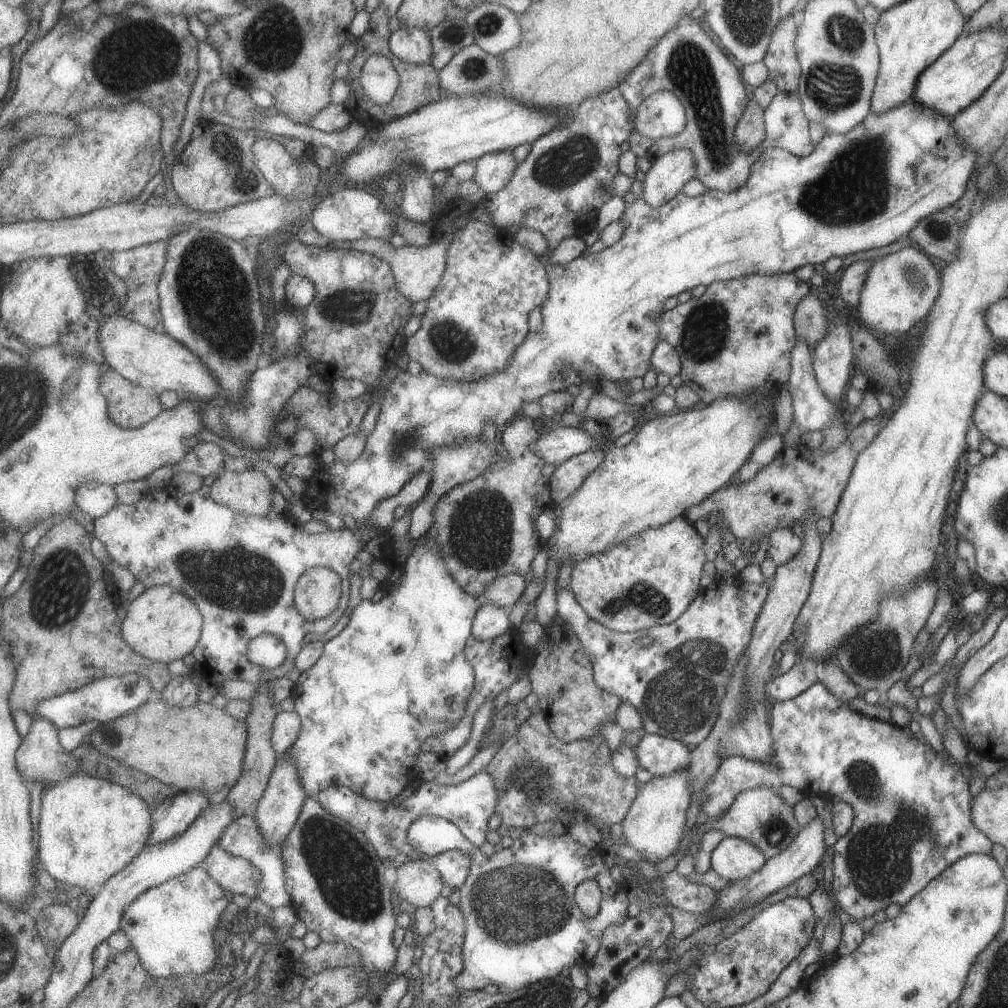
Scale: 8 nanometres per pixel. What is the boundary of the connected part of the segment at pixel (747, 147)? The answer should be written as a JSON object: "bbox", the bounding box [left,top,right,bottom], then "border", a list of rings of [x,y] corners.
{"bbox":[735,100,765,154],"border":[[[747,100],[737,124],[735,124],[735,142],[739,142],[739,148],[747,154],[755,146],[760,146],[765,138],[764,129],[765,110],[753,100]]]}

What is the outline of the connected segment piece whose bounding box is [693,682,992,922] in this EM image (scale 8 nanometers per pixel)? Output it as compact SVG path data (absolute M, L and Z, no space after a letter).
M819 682L811 684L807 690L801 692L793 698L784 701L774 701L768 704L768 718L769 728L772 738L771 744L771 764L767 762L757 762L757 760L747 760L741 756L727 757L721 764L719 770L711 776L711 780L707 780L703 792L695 794L693 797L699 802L700 808L708 817L715 820L723 814L723 810L733 802L733 799L739 792L749 790L750 788L757 788L758 786L766 786L767 788L776 789L778 786L787 785L790 787L797 787L805 797L817 796L824 798L826 801L836 802L841 801L849 804L853 809L853 822L847 830L847 834L837 838L832 845L833 862L831 866L831 892L833 892L833 900L837 905L839 911L845 911L854 921L863 920L867 916L873 916L874 912L885 910L890 904L898 904L903 906L907 904L915 894L919 894L919 890L923 890L927 882L932 878L939 876L947 866L955 862L958 858L969 853L983 853L991 854L992 842L979 832L971 822L971 796L969 796L969 785L967 778L961 772L961 768L956 763L956 760L944 750L941 752L933 751L931 746L919 736L911 735L910 738L903 732L902 727L894 725L889 721L878 721L875 718L868 718L867 716L850 710L847 703L841 702L839 698L835 698L829 690Z

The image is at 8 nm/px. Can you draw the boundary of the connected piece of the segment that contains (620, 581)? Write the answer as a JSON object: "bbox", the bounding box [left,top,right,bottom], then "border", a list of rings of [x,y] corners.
{"bbox":[569,515,706,633],"border":[[[684,515],[672,518],[663,526],[647,528],[638,537],[614,546],[605,554],[593,554],[574,565],[569,586],[578,598],[579,606],[591,619],[609,630],[632,633],[652,626],[666,625],[679,618],[701,590],[699,576],[706,562],[704,538]]]}

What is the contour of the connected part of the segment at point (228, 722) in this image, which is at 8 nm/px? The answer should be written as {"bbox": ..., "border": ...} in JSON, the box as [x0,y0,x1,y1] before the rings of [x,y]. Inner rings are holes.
{"bbox":[91,698,248,794],"border":[[[162,698],[143,704],[124,717],[100,723],[91,733],[91,742],[108,757],[128,763],[137,771],[148,774],[153,780],[165,784],[165,789],[175,792],[203,790],[207,794],[219,792],[225,786],[234,787],[242,777],[248,748],[248,722],[229,714],[227,709],[213,704],[199,703],[195,706],[171,706]]]}

